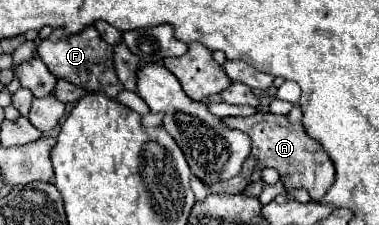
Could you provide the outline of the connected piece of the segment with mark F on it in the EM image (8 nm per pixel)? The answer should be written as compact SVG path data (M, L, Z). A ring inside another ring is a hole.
M89 25L75 35L67 35L63 29L55 29L47 39L41 41L37 53L57 79L65 79L87 91L103 91L109 97L117 97L123 91L123 85L119 83L113 69L113 47L109 47L109 43L101 39L95 25Z

